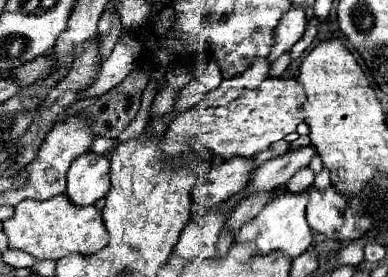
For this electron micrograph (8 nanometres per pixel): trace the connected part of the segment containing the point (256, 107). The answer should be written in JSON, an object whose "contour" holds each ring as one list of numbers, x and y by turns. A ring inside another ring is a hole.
{"contour":[[267,77,257,89,247,91,239,99,223,107,207,107,205,111,201,111,197,124,194,123,194,108,178,114,175,121,171,121,171,125,167,127,163,151,177,157,187,147,187,143,191,143,197,155,198,148,206,148,221,155,223,160,237,155,255,157,275,141,283,139,289,133,295,133,297,125,305,121,303,99,303,85,295,77]]}

